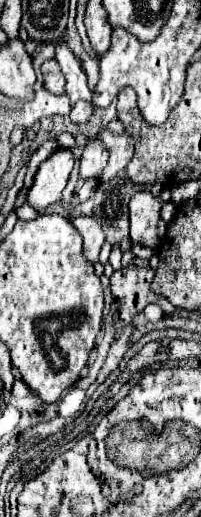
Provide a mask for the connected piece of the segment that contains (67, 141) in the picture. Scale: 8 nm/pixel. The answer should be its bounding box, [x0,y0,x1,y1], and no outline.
[57,133,81,159]

